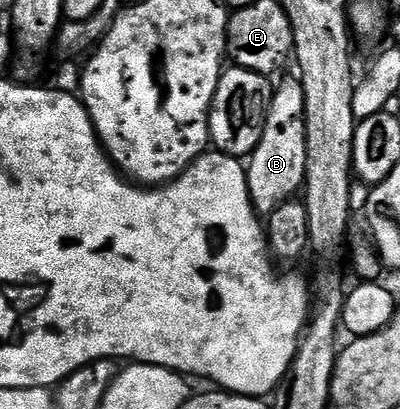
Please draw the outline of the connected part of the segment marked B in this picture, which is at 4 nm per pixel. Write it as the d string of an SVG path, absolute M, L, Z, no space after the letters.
M298 85L279 86L272 91L272 103L258 148L247 159L248 191L252 206L261 216L293 201L303 191L306 176L306 92Z

